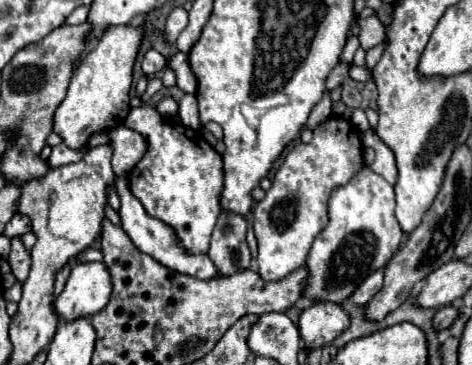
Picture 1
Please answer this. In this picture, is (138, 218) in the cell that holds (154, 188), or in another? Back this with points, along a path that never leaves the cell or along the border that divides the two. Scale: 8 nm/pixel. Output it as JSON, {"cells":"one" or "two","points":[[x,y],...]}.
{"cells":"two","points":[[127,177],[131,192],[143,204],[147,214],[150,214],[153,218],[163,220],[165,224],[170,224],[175,229],[179,244],[185,247]]}

